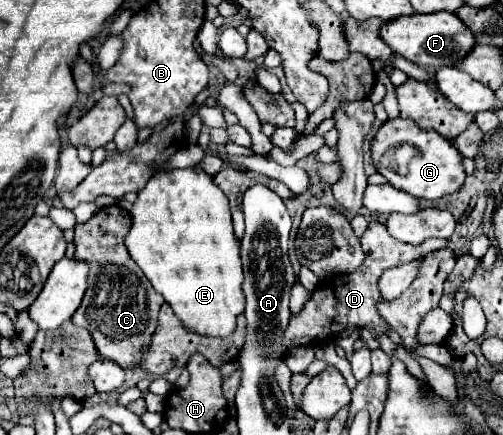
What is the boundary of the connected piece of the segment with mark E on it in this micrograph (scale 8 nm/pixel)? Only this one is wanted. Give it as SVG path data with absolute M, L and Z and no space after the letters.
M189 167L189 169L171 169L171 171L157 171L145 185L143 191L137 193L137 201L133 203L131 209L131 231L125 237L125 245L129 249L129 255L133 257L133 261L141 267L141 271L145 273L145 277L151 281L151 285L155 287L155 291L159 291L165 301L173 307L175 315L185 323L185 327L189 327L191 331L199 333L199 335L209 335L209 337L229 337L235 331L235 317L239 313L243 313L245 309L245 295L241 291L241 283L243 283L243 271L241 271L241 257L239 257L239 241L235 241L235 233L233 233L233 223L231 223L231 213L229 213L229 199L225 197L225 193L215 187L213 179L201 169L201 167Z

